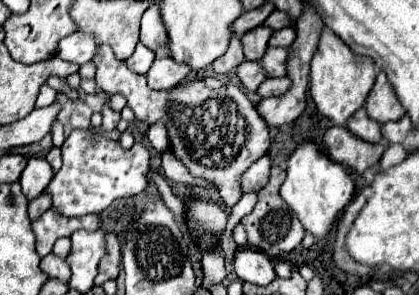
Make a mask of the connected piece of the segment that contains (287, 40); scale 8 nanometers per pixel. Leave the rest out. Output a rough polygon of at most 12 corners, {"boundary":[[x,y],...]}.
{"boundary":[[292,27],[274,31],[270,47],[290,47],[296,31]]}

